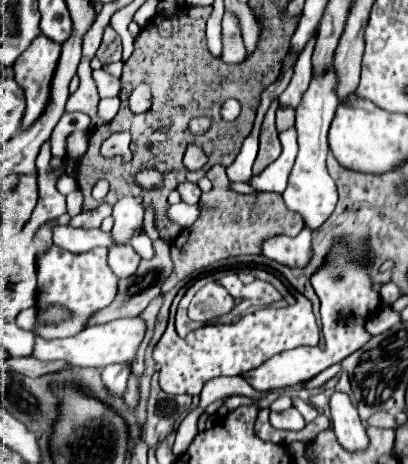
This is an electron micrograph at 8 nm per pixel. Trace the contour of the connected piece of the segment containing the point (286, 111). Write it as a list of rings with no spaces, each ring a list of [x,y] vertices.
[[[279,108],[277,112],[277,130],[283,132],[295,126],[295,110],[293,108]]]

